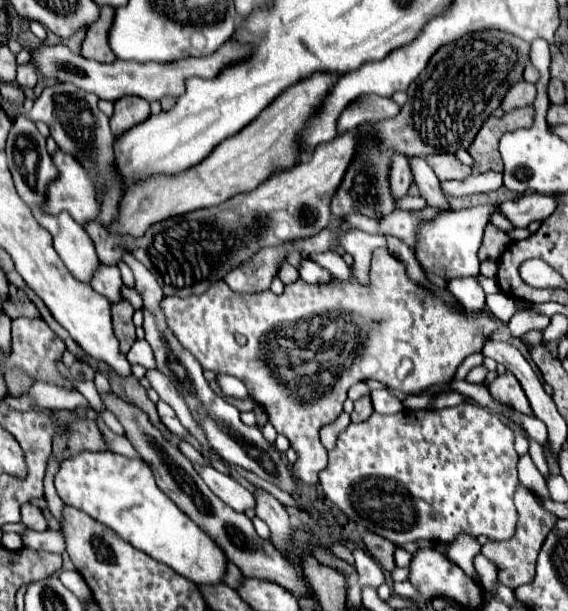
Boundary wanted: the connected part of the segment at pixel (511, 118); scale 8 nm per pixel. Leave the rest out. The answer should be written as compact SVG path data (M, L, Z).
M511 111L505 113L503 117L489 117L481 131L477 133L475 141L469 146L469 153L475 159L475 171L501 171L501 157L499 157L499 139L501 135L521 129L521 127L531 127L533 117L521 117L521 111Z

